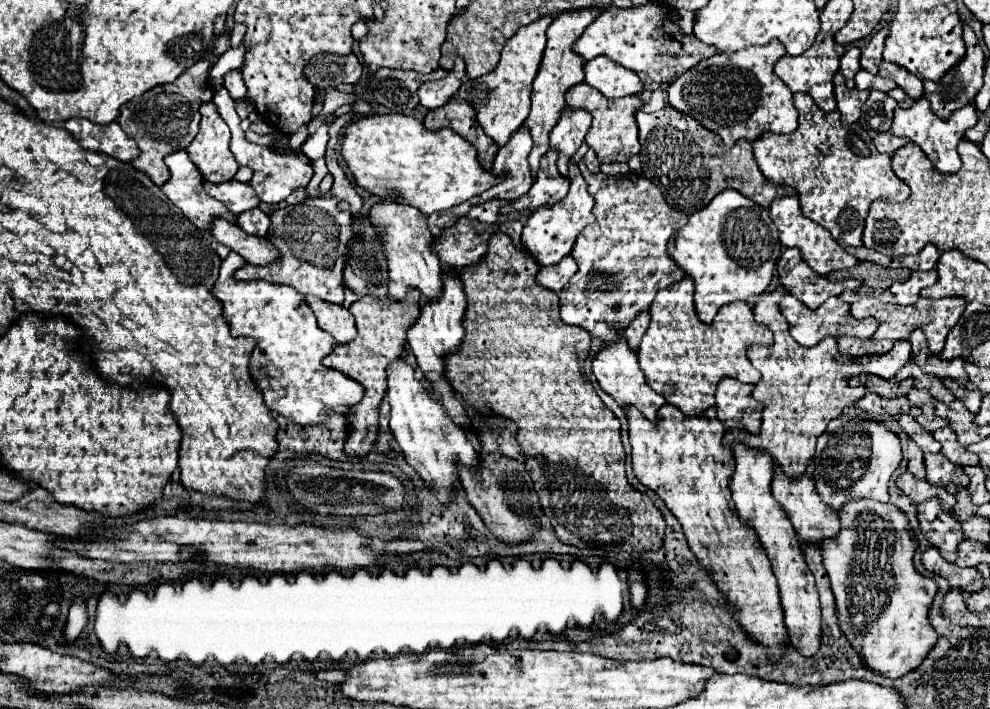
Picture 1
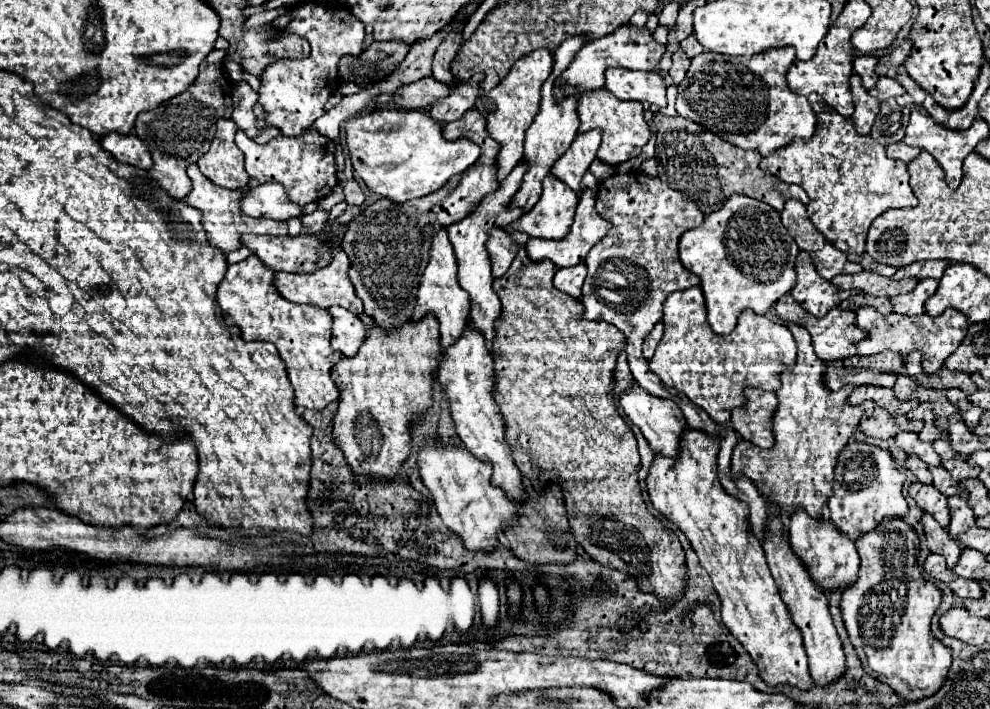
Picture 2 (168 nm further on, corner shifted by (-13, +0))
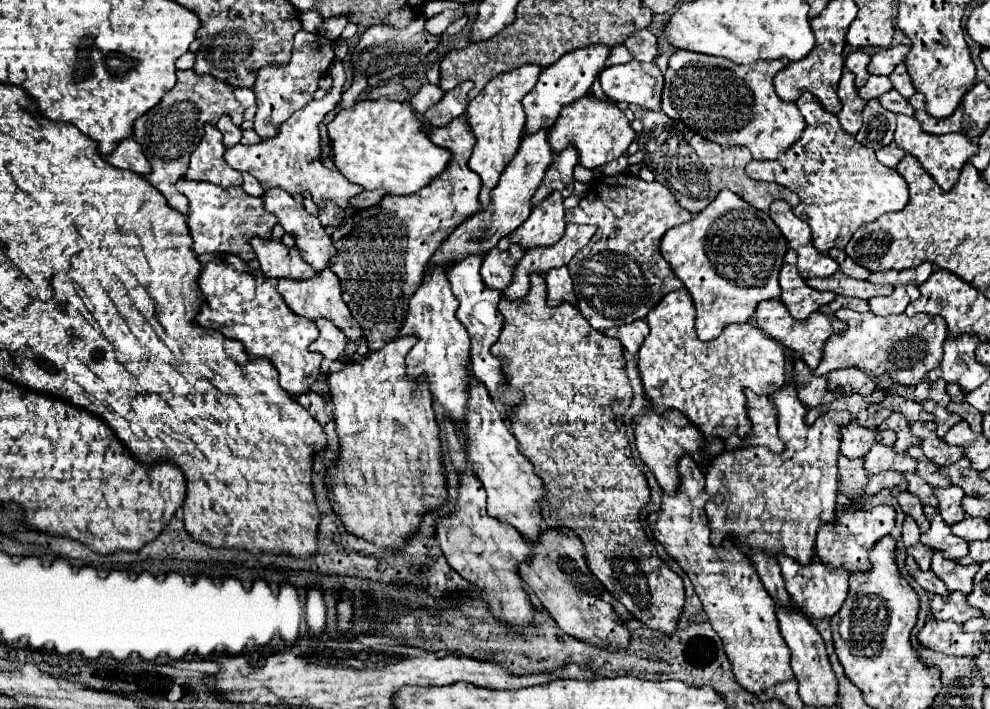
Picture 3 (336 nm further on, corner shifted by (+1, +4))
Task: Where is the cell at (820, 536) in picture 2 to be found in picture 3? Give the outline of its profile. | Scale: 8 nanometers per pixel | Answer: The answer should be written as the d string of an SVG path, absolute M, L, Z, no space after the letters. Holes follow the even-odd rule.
M778 556L778 564L782 568L782 578L786 582L786 590L794 602L794 606L810 620L822 620L822 618L832 618L844 604L848 596L848 572L838 568L838 570L828 570L822 562L814 560L806 566L798 564L792 558Z

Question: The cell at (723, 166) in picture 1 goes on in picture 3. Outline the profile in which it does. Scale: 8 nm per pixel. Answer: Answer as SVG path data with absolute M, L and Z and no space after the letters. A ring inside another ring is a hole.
M636 110L634 116L644 124L642 134L636 138L640 150L644 152L644 164L650 168L650 172L656 176L656 182L662 186L668 186L672 190L678 204L692 214L702 212L720 190L730 190L744 198L754 208L768 212L768 206L774 200L784 200L792 208L800 204L800 198L790 192L788 188L780 184L768 184L768 182L756 182L746 176L744 166L752 160L750 150L744 146L732 146L722 148L710 140L700 138L696 132L688 128L680 128L680 124L672 118L668 118L664 112L650 112L650 110Z

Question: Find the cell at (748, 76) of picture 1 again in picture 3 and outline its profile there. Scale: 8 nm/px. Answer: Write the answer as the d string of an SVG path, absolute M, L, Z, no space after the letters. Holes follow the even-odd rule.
M678 50L668 60L668 70L664 72L664 94L662 94L662 110L672 120L684 122L688 128L696 130L702 138L716 142L720 146L746 146L754 160L776 160L784 150L794 146L800 140L800 134L806 126L798 106L794 102L784 102L776 96L772 78L788 66L788 60L766 60L758 64L734 64L726 58L696 54Z

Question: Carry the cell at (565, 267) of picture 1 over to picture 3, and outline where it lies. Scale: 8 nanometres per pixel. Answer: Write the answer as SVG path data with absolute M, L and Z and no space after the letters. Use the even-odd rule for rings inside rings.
M554 268L544 274L546 286L548 286L548 306L560 306L564 302L576 304L574 288L572 288L572 278L568 274L568 268Z

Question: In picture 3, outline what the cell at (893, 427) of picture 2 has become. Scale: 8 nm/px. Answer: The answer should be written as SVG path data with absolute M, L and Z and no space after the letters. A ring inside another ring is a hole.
M854 420L840 430L840 452L846 458L862 458L878 442L878 430L866 430Z

